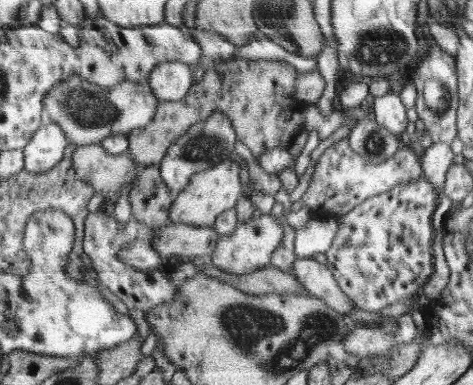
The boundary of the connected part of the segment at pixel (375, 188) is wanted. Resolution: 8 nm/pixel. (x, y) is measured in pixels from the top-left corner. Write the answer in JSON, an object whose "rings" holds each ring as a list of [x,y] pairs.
{"rings":[[[348,136],[328,147],[317,160],[312,183],[301,200],[311,210],[326,210],[337,217],[342,217],[352,212],[365,200],[381,195],[399,184],[420,179],[422,174],[421,159],[412,148],[404,145],[392,158],[380,164],[372,164],[365,159],[365,156],[353,149]]]}

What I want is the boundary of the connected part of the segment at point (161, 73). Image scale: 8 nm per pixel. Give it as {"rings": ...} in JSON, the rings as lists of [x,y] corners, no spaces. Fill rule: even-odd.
{"rings":[[[182,61],[160,63],[148,83],[163,102],[182,100],[195,86],[193,65]]]}

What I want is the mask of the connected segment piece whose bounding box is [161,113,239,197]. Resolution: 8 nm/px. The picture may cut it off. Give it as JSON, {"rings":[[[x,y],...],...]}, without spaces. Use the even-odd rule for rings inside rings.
{"rings":[[[218,113],[214,116],[214,119],[192,126],[186,136],[179,138],[178,144],[171,146],[161,164],[163,177],[172,189],[173,195],[175,197],[180,196],[190,186],[195,174],[218,166],[230,159],[230,156],[236,152],[238,140],[237,130],[232,123],[232,118],[226,116],[225,113]]]}

